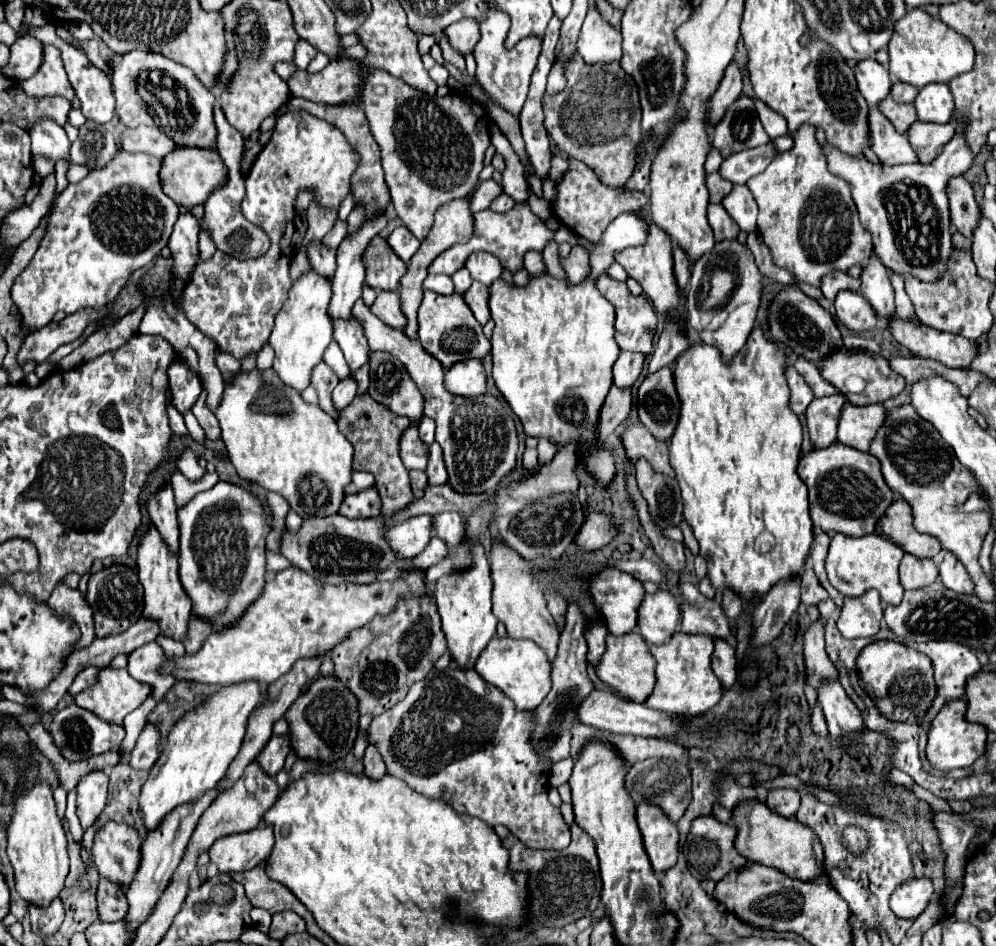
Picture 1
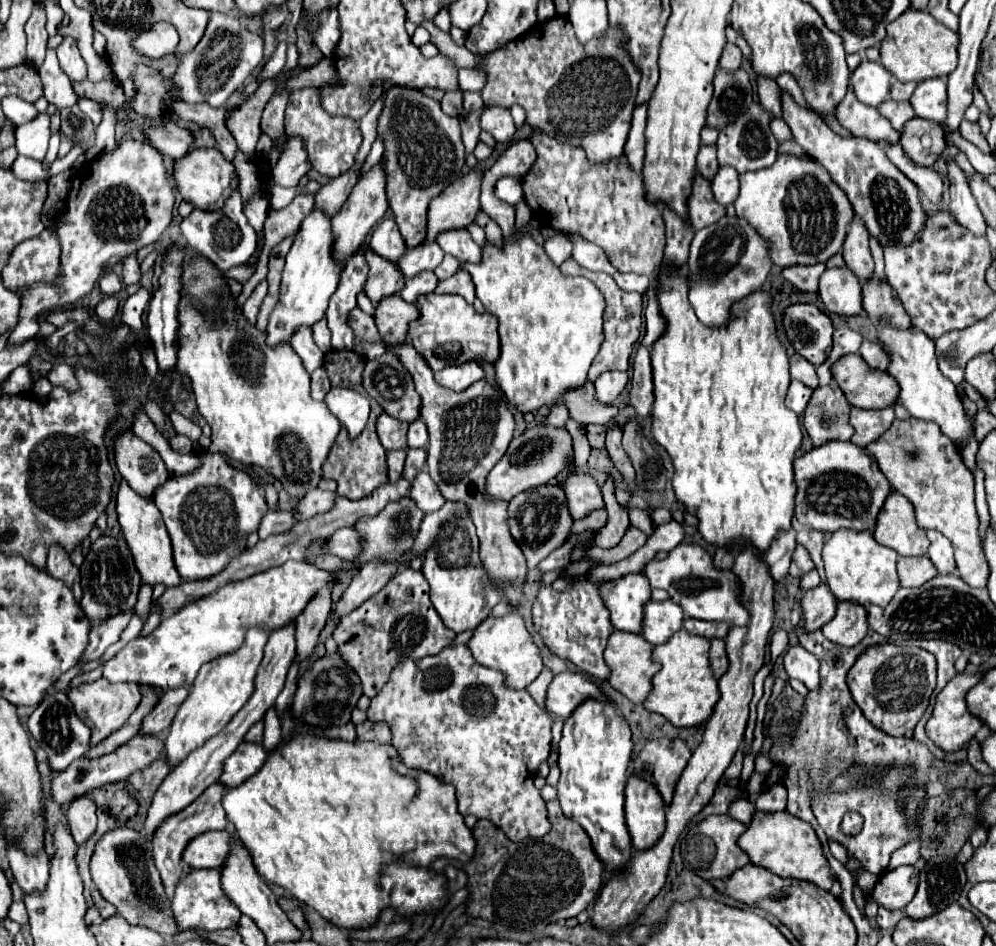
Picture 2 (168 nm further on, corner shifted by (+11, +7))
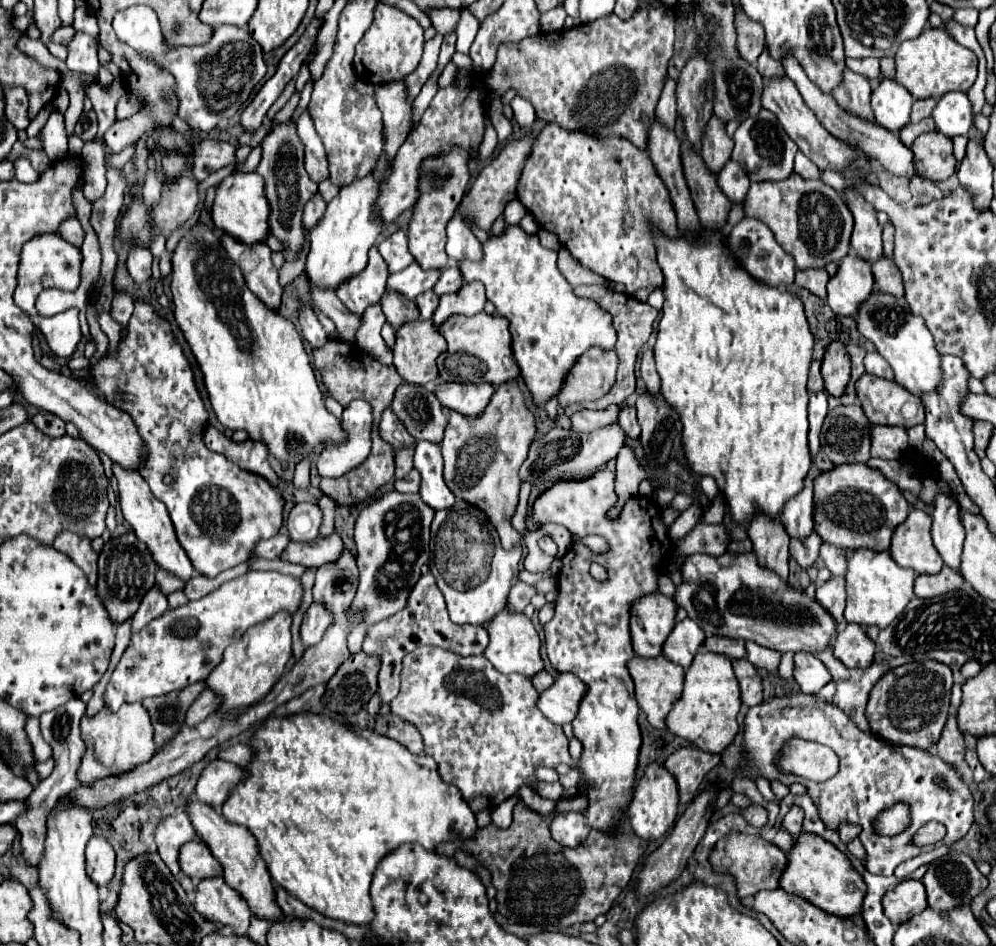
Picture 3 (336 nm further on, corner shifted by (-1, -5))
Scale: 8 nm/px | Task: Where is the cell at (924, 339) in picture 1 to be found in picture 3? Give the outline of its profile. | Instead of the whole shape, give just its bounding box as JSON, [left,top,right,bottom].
[872,257,904,297]

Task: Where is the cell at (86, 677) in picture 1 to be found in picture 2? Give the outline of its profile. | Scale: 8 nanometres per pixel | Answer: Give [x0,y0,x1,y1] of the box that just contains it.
[82,609,134,661]

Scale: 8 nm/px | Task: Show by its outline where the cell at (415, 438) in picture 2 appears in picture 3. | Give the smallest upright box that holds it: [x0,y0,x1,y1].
[414,441,454,509]

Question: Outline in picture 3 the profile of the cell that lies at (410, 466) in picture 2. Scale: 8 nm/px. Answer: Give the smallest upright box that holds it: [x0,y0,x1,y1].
[394,469,422,493]

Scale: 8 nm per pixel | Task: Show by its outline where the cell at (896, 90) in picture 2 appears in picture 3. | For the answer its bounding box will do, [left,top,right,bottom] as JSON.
[912,99,936,123]

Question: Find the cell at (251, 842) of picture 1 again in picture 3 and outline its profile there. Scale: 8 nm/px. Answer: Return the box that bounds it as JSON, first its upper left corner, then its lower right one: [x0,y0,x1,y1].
[180,841,222,879]

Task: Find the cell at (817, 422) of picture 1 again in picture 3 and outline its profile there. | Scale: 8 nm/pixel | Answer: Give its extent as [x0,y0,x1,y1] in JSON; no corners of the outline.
[820,403,870,465]

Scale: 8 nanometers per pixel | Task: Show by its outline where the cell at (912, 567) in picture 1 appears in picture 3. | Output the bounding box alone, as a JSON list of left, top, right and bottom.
[914,567,962,597]

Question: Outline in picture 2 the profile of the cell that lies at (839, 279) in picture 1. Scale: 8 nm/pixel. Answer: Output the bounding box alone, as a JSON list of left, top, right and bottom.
[786,263,826,291]

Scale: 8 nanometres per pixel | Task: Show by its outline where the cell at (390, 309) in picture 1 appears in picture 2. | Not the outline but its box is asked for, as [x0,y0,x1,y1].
[376,295,418,347]

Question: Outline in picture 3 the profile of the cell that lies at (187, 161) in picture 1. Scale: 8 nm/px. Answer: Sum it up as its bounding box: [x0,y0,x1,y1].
[212,171,268,241]

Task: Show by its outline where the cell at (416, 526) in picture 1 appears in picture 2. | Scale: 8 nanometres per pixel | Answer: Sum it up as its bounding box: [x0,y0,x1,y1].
[322,527,362,561]

